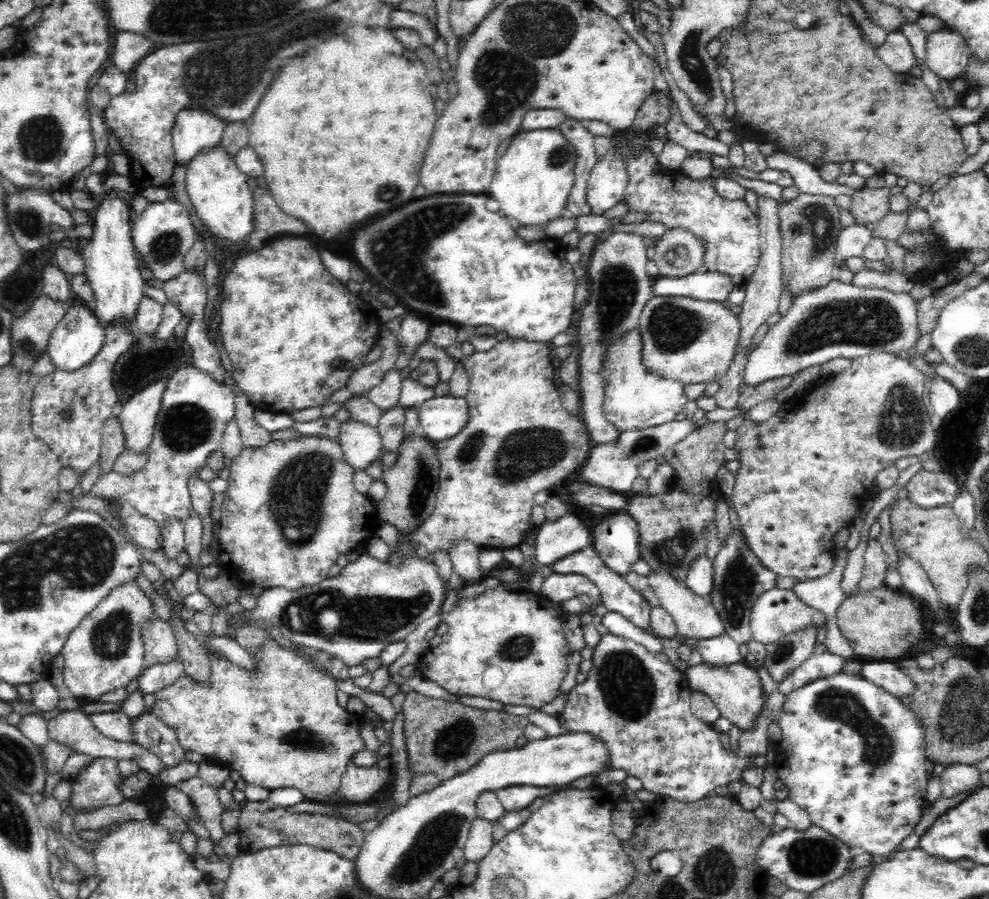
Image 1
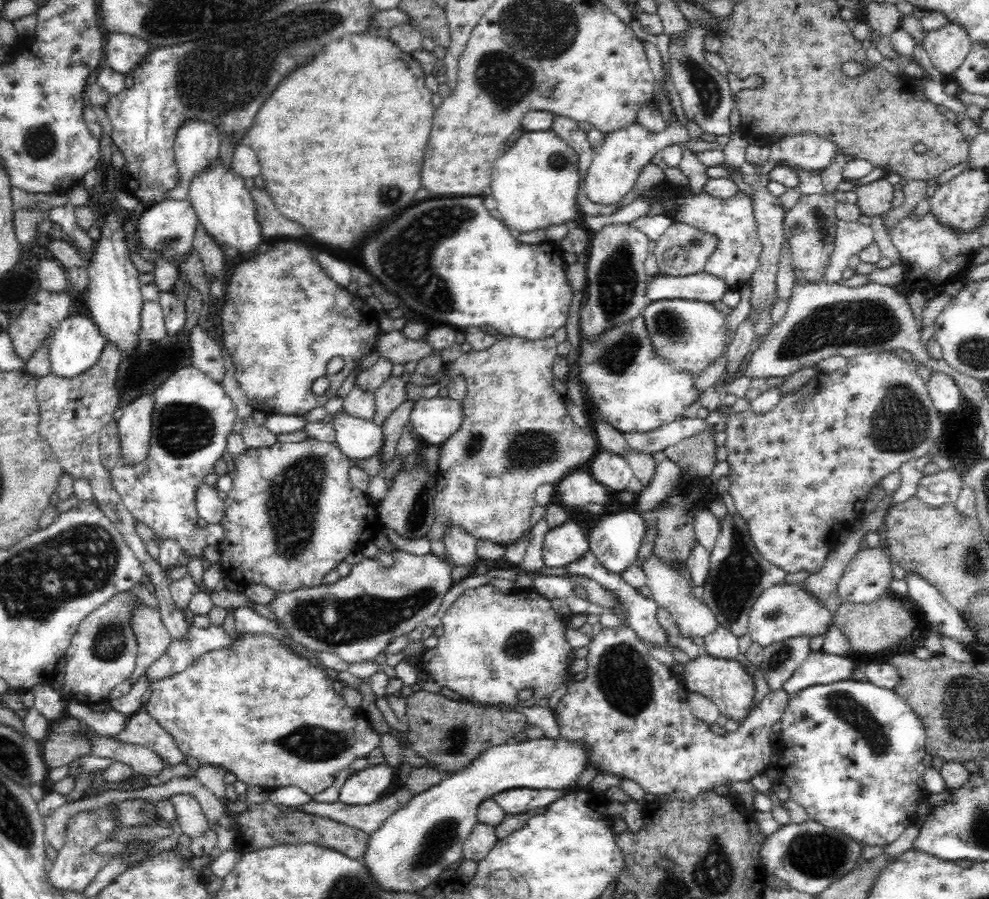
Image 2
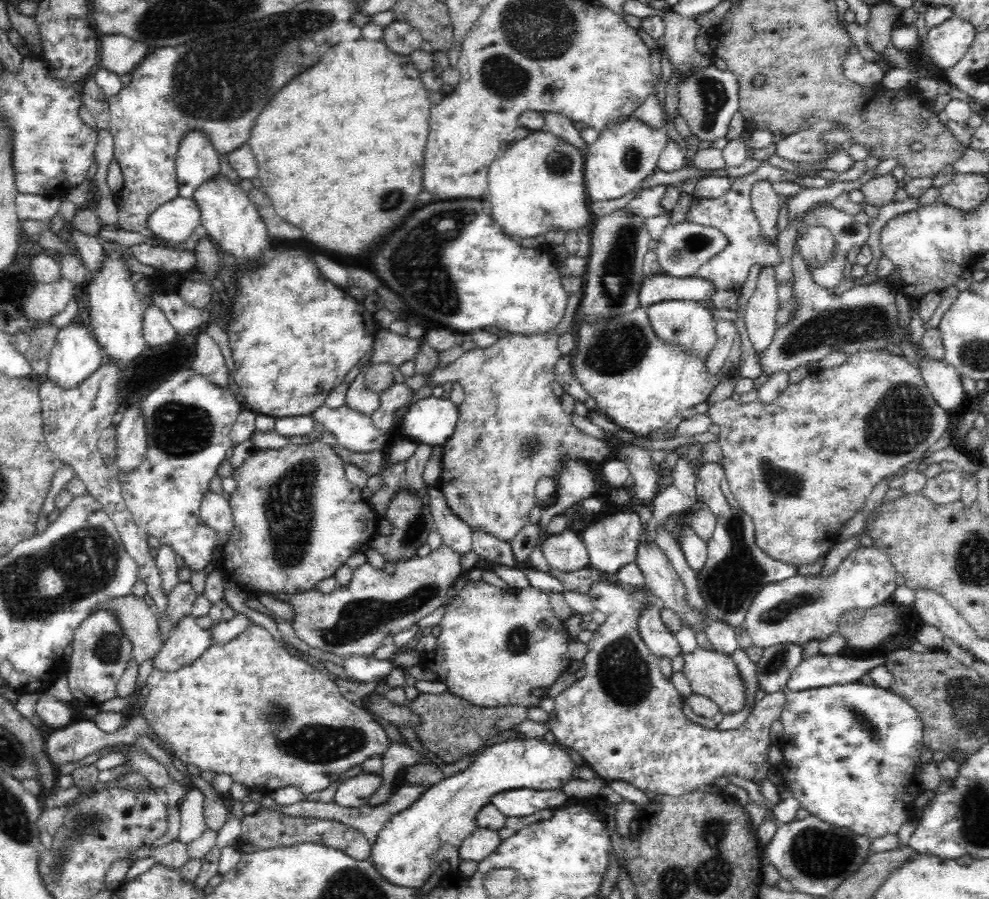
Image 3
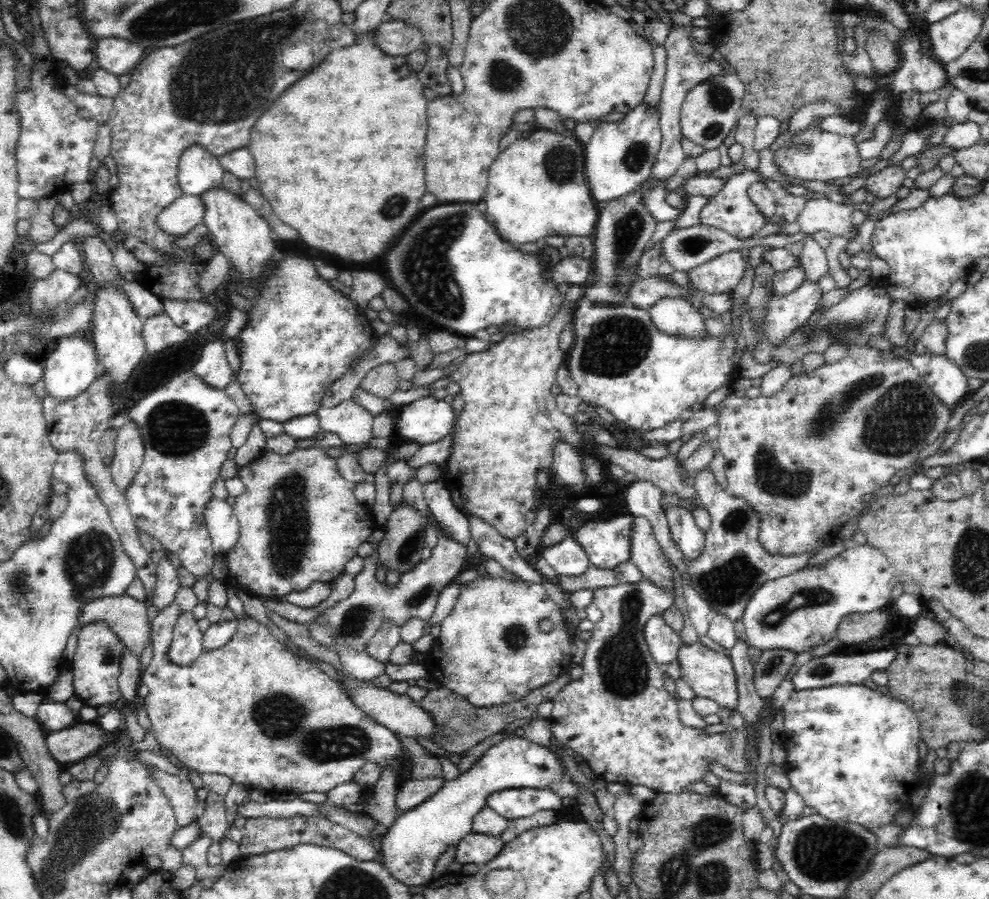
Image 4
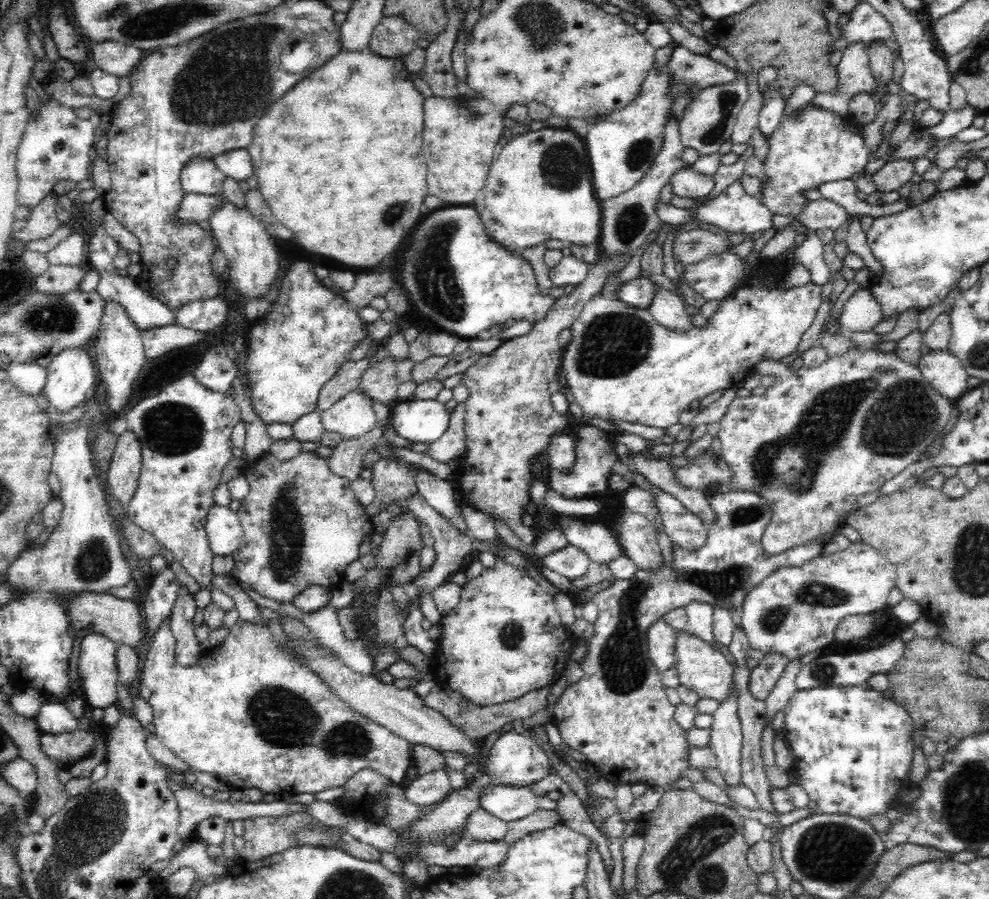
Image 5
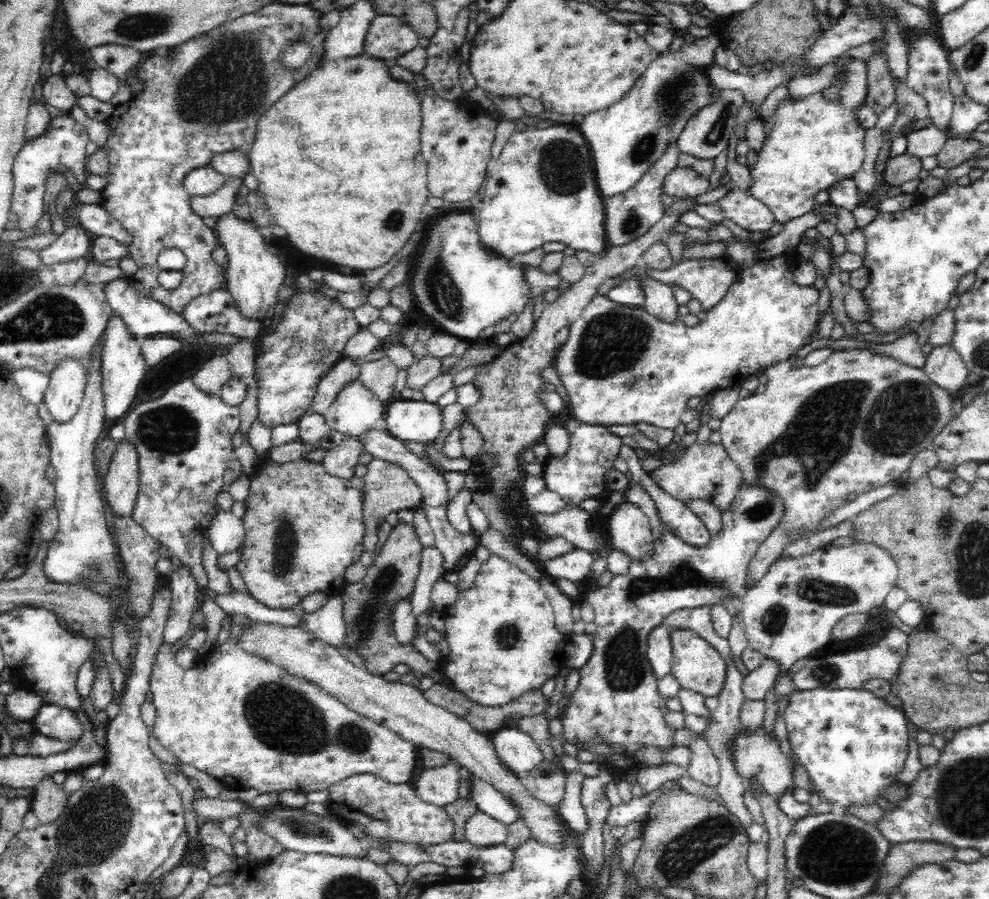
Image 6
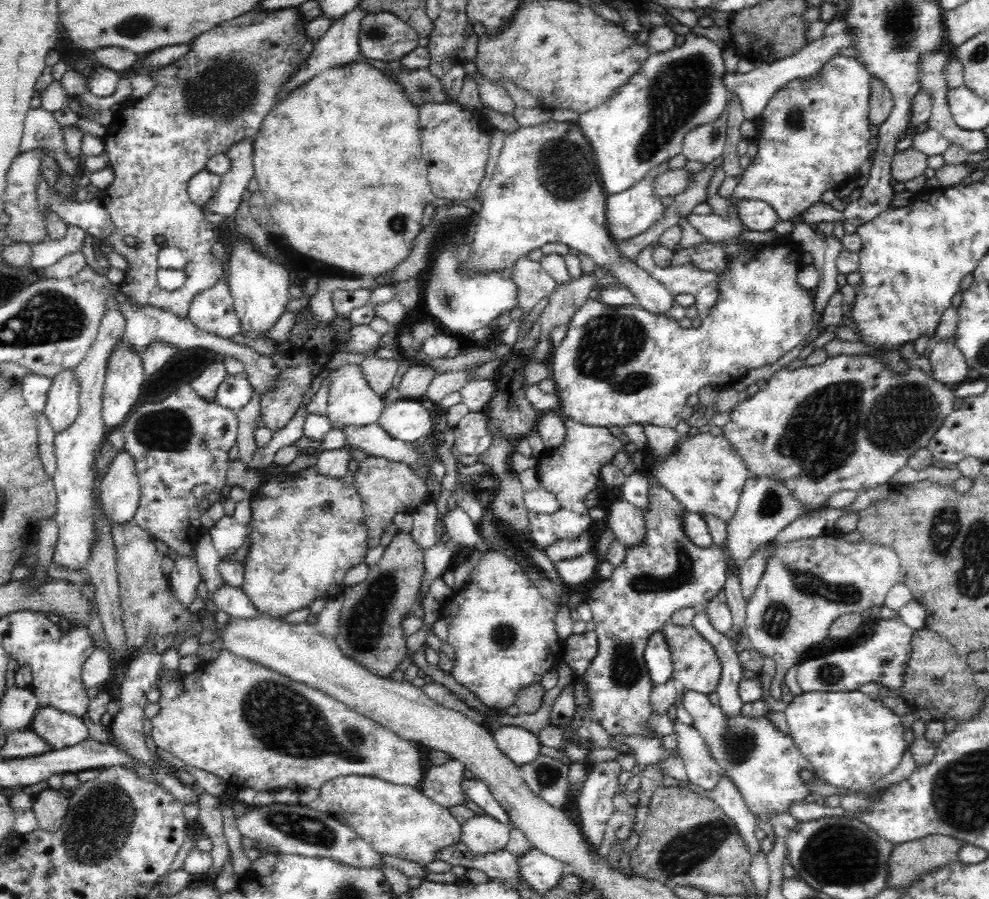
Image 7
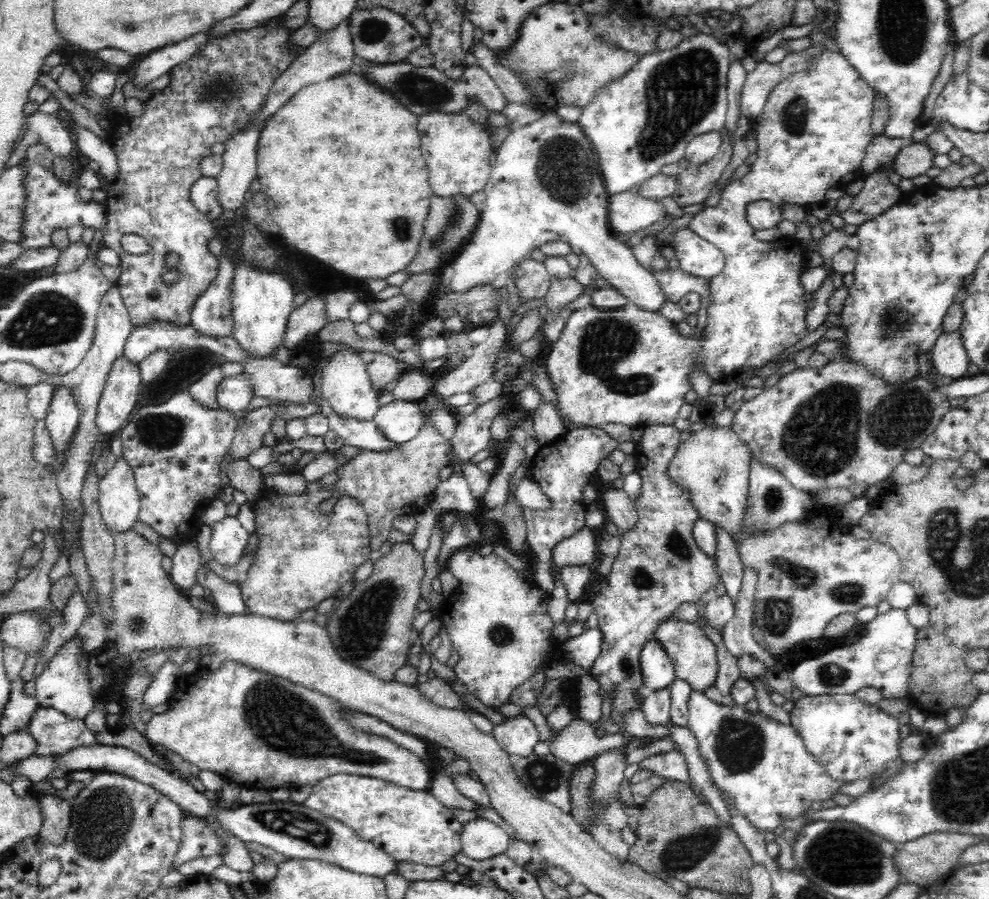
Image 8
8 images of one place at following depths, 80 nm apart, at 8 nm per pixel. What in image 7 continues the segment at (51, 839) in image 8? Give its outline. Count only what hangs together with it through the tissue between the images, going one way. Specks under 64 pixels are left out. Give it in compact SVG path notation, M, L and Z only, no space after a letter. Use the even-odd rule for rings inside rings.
M46 787L33 796L32 810L38 819L38 826L52 832L60 827L67 815L69 797L60 788Z

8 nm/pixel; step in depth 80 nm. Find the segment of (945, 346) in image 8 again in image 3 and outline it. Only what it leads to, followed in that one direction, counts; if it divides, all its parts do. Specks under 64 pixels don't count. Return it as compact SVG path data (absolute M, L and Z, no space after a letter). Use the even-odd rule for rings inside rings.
M930 357L920 359L919 364L927 390L940 408L952 414L952 412L958 412L960 404L970 404L970 402L964 402L966 395L961 376L954 367L949 366L942 359Z

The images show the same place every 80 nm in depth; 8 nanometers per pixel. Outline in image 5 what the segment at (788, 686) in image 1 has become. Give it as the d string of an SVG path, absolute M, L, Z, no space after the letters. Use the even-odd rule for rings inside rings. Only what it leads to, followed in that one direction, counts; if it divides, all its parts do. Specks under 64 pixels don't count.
M894 638L892 642L888 642L882 648L874 648L868 650L864 654L846 654L846 656L838 656L832 654L829 650L821 654L817 659L809 664L804 664L800 672L796 675L796 684L798 690L808 690L811 688L830 688L834 686L862 686L867 684L867 680L876 674L886 675L892 671L895 665L900 661L902 652L904 652L905 642L900 638Z

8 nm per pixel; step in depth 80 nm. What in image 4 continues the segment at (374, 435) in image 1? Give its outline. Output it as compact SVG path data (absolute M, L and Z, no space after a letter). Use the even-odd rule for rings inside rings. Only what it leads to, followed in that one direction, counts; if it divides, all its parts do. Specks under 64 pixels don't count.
M349 399L333 408L322 405L315 414L322 432L336 434L344 446L378 448L387 457L397 451L391 445L390 437L373 436L373 416L354 400Z

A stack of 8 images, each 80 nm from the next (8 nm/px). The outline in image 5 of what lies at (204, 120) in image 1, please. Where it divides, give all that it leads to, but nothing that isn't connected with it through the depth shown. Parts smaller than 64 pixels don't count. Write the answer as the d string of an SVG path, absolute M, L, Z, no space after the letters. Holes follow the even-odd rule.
M192 156L180 171L179 181L185 194L212 196L223 192L227 177L213 159Z

